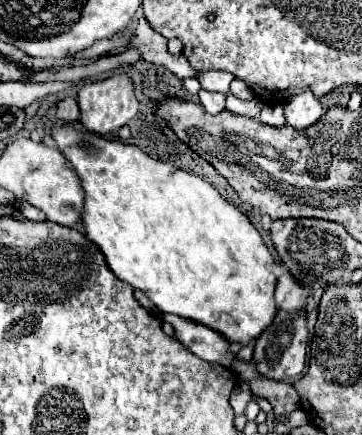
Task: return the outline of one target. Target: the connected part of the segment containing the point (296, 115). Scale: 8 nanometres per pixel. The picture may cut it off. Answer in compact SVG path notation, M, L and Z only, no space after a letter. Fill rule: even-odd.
M300 93L284 103L284 115L286 125L294 127L296 131L304 131L322 117L322 105L316 97L312 97L312 93Z

